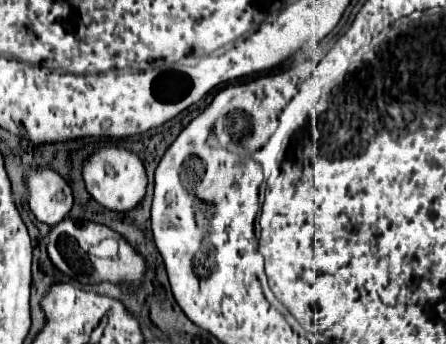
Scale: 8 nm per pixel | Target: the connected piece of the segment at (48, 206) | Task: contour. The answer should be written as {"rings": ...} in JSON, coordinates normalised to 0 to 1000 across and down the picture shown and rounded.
{"rings":[[[65,491],[56,503],[56,538],[65,549],[65,602],[87,642],[119,654],[159,613],[159,544],[119,491]]]}

